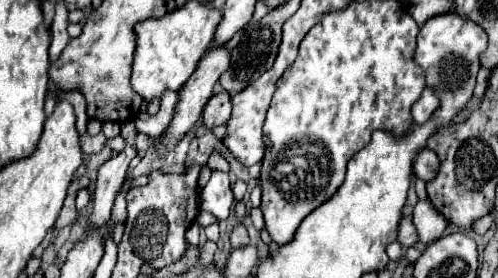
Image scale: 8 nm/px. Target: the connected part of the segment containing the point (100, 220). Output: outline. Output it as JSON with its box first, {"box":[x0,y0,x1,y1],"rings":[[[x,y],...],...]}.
{"box":[87,121,137,231],"rings":[[[127,121],[125,125],[121,125],[121,135],[127,141],[125,149],[117,157],[113,157],[105,165],[101,165],[97,171],[97,177],[93,181],[93,209],[91,209],[91,215],[87,219],[89,231],[91,229],[103,229],[107,225],[107,221],[111,219],[113,199],[125,181],[129,161],[137,155],[137,151],[131,147],[133,139],[137,135],[133,121]]]}

